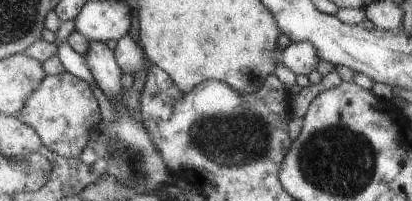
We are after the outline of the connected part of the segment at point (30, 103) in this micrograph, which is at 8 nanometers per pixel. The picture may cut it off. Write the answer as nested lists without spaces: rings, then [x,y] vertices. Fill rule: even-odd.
[[[66,71],[60,75],[45,75],[16,116],[37,133],[46,149],[65,158],[78,158],[88,143],[88,131],[101,121],[91,87]]]

